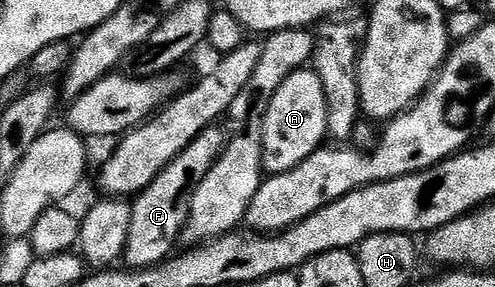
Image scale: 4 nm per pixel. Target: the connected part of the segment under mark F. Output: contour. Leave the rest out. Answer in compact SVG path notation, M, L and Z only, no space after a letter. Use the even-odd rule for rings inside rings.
M219 124L211 125L206 131L198 135L181 151L175 159L132 201L132 218L130 219L130 239L126 243L126 251L122 258L123 264L129 269L149 269L161 261L167 261L173 256L177 248L176 240L182 237L188 224L190 207L194 199L194 191L210 167L222 155L224 144L228 141L228 134ZM173 248L173 249L172 249Z

